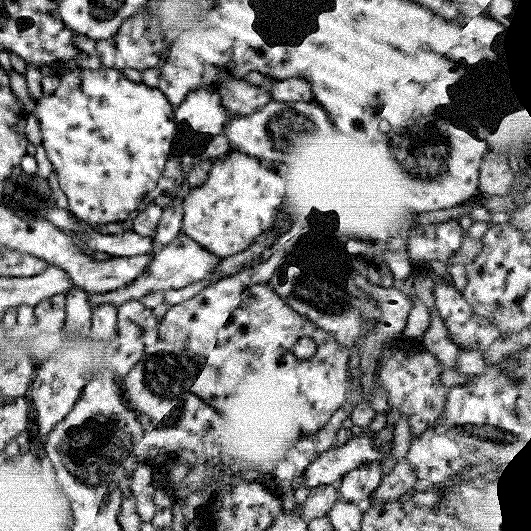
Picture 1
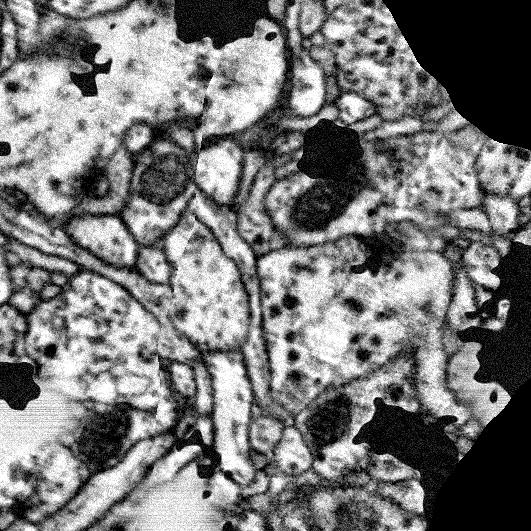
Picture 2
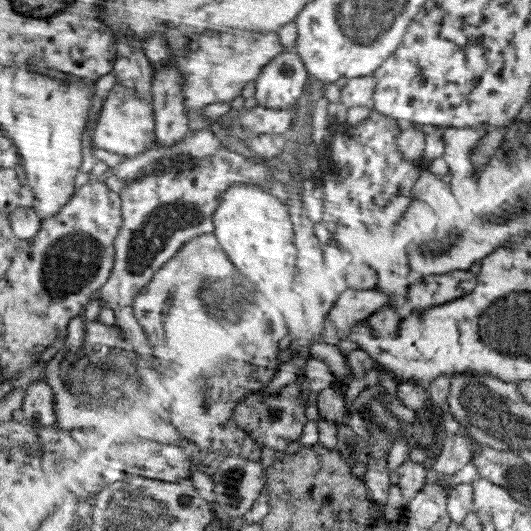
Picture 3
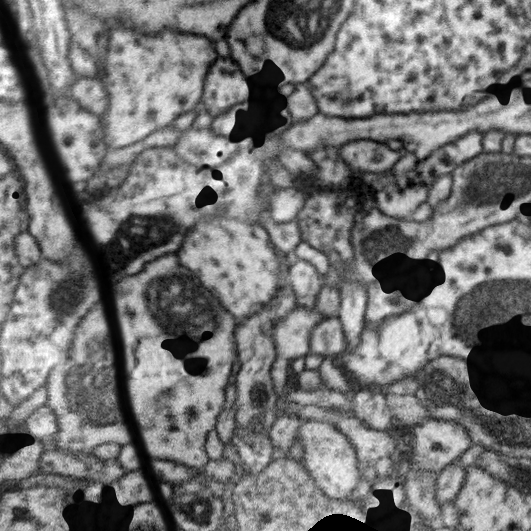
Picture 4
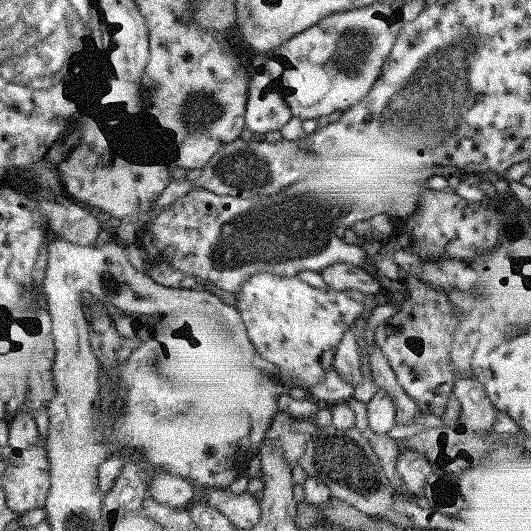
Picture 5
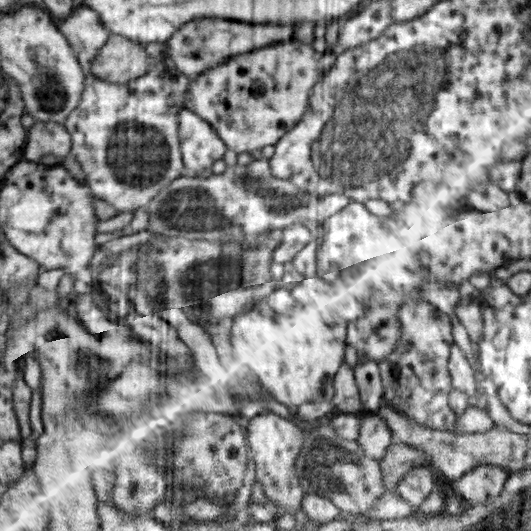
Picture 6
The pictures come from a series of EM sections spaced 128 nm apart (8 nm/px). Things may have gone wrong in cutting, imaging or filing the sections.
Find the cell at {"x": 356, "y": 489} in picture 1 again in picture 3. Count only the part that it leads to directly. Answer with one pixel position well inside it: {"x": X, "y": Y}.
{"x": 40, "y": 406}

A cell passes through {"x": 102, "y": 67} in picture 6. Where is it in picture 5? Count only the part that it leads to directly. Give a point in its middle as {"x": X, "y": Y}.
{"x": 214, "y": 14}

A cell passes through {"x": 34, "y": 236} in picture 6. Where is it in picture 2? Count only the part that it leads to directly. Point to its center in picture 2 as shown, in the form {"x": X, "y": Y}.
{"x": 215, "y": 169}

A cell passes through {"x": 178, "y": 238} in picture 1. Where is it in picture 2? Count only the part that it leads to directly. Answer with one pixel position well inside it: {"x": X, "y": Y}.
{"x": 230, "y": 388}

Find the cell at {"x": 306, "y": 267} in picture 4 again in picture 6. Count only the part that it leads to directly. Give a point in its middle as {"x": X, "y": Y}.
{"x": 348, "y": 401}

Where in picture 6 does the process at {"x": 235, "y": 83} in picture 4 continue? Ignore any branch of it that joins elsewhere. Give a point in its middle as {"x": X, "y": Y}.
{"x": 202, "y": 147}

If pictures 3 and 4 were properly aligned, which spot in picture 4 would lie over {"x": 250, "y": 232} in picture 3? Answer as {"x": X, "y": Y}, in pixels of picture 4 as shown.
{"x": 211, "y": 248}

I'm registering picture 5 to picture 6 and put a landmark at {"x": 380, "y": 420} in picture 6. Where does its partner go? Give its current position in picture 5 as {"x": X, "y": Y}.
{"x": 380, "y": 409}

